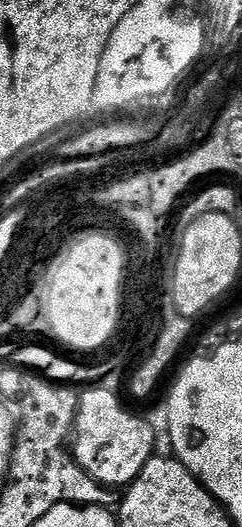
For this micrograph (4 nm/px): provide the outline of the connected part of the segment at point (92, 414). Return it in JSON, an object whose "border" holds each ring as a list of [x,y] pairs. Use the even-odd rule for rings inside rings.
{"border":[[[88,387],[84,394],[79,394],[74,436],[70,441],[72,455],[99,485],[127,487],[154,456],[156,433],[110,390],[96,388],[100,387]]]}

